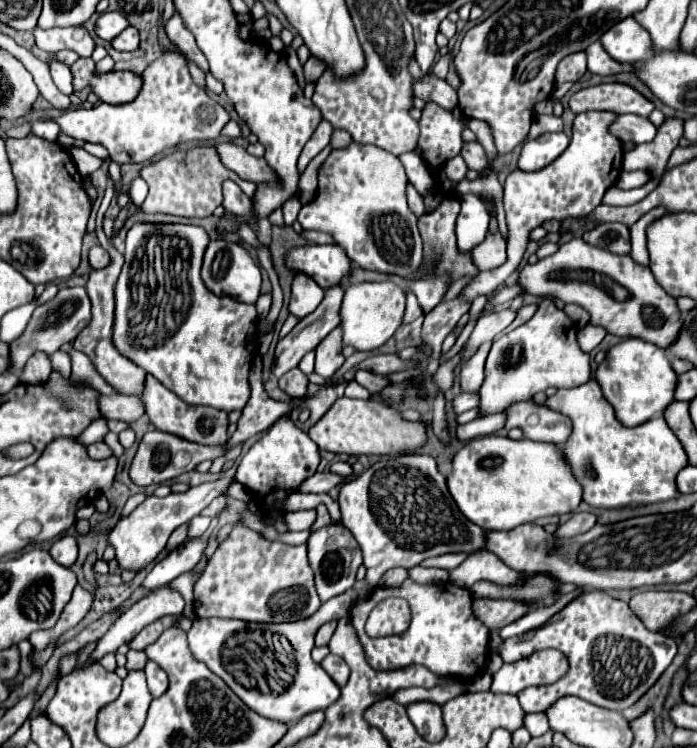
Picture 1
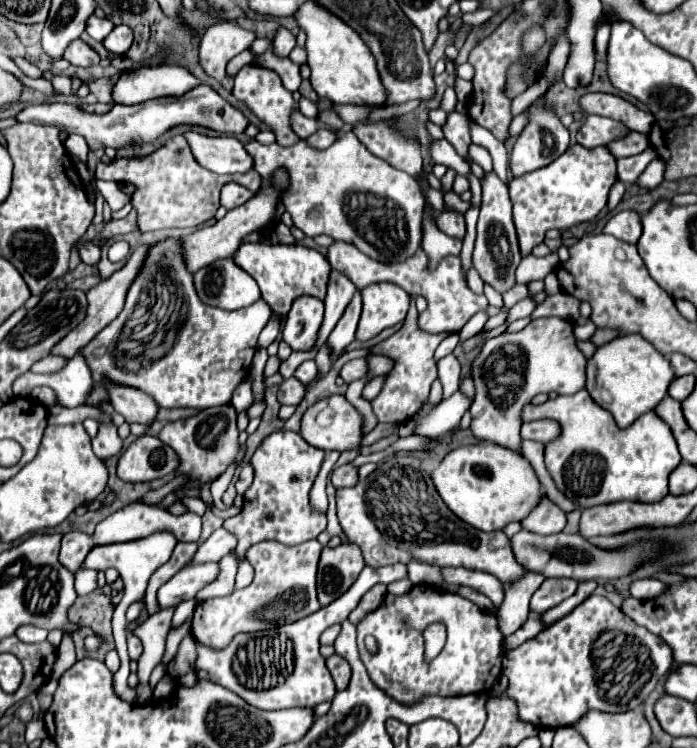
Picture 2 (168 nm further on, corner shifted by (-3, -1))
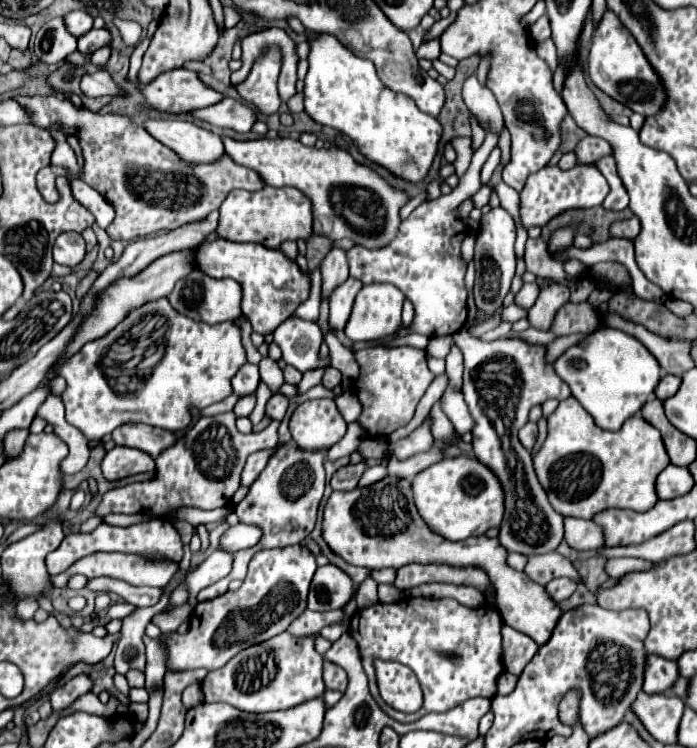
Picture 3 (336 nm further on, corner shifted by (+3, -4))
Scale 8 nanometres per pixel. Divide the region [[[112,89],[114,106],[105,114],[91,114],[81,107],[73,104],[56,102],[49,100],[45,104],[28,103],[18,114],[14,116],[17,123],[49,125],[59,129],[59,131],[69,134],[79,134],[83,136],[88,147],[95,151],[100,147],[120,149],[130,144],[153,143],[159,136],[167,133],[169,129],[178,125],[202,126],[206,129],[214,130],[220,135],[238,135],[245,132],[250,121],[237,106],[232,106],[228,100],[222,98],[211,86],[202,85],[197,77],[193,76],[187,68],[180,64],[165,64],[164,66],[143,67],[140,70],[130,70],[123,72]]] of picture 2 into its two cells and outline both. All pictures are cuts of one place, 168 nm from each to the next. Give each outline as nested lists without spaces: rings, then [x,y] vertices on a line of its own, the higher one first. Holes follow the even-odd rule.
[[[180,64],[143,67],[123,72],[112,89],[114,103],[137,105],[148,100],[186,95],[201,82]]]
[[[200,85],[177,98],[154,99],[137,105],[114,106],[105,114],[91,114],[73,104],[49,100],[45,104],[28,103],[14,116],[17,123],[49,125],[59,131],[83,136],[88,147],[95,151],[100,147],[120,149],[130,144],[153,143],[159,136],[178,125],[202,126],[220,135],[238,135],[245,132],[250,121],[237,106],[232,106],[211,86]]]

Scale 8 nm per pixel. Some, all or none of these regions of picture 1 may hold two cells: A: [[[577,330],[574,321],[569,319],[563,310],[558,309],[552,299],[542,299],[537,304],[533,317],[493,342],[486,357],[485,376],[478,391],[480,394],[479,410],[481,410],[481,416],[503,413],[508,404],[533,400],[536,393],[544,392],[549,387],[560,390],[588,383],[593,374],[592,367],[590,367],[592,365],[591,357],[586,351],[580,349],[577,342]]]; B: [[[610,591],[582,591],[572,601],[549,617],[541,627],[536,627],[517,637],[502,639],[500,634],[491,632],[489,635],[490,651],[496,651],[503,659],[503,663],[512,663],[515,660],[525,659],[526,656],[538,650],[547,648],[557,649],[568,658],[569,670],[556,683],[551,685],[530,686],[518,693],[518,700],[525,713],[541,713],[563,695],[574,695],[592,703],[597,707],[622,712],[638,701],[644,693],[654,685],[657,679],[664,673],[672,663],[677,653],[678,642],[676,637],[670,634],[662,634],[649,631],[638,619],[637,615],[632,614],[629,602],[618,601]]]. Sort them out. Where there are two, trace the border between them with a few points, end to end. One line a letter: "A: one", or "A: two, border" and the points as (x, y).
A: one
B: one

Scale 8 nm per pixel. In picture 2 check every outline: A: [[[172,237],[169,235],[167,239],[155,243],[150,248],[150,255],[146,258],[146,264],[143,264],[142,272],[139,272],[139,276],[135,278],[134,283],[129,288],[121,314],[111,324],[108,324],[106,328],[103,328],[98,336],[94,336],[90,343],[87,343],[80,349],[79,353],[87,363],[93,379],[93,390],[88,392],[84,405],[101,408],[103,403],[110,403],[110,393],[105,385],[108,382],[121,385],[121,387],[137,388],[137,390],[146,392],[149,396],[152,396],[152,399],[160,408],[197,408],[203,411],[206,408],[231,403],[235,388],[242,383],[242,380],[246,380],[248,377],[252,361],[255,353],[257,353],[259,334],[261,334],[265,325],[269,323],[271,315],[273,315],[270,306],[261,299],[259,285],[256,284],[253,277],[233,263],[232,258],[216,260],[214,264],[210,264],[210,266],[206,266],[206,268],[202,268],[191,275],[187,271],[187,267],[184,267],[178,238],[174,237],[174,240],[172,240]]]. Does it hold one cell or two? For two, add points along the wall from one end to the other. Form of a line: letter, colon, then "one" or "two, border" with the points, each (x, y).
A: two, border (192, 274), (195, 294), (206, 305), (230, 310), (245, 307), (260, 299)

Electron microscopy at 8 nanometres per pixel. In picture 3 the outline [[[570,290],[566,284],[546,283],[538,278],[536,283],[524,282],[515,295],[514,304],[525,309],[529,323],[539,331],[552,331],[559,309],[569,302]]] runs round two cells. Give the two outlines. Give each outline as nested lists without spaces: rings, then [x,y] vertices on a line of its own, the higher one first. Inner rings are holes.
[[[540,278],[536,283],[540,287],[540,295],[526,316],[529,318],[530,325],[535,329],[551,332],[559,309],[565,305],[565,302],[569,302],[570,290],[566,284],[559,282],[548,284]]]
[[[524,282],[521,290],[514,297],[514,304],[521,307],[521,309],[525,309],[526,312],[529,312],[529,309],[531,309],[535,301],[537,301],[538,295],[540,295],[538,283]]]

